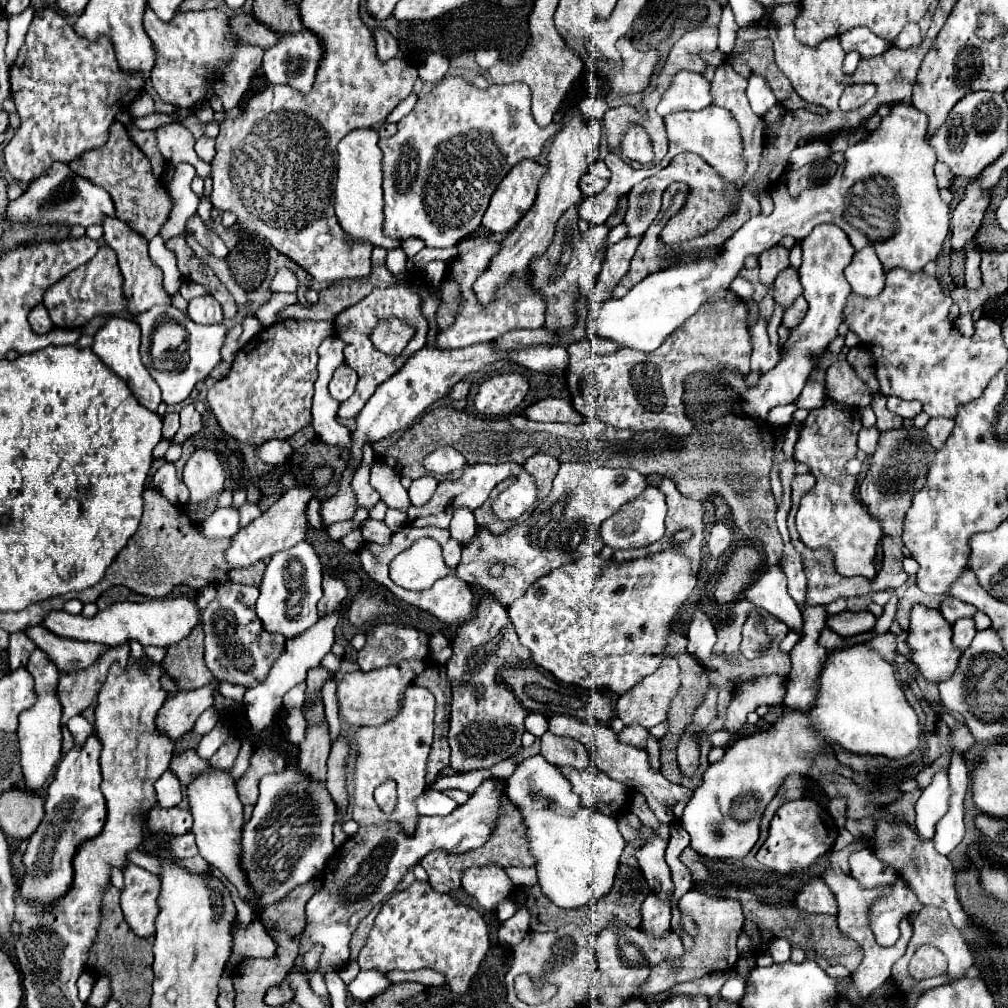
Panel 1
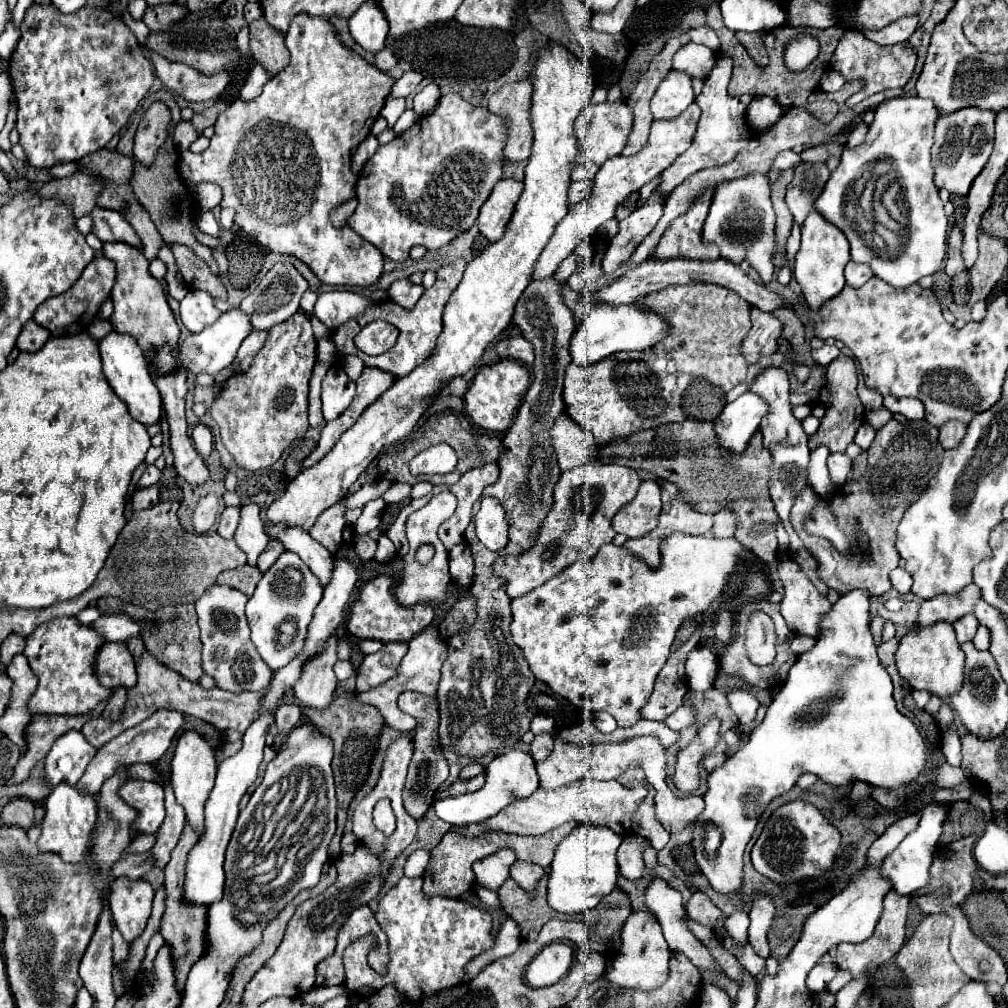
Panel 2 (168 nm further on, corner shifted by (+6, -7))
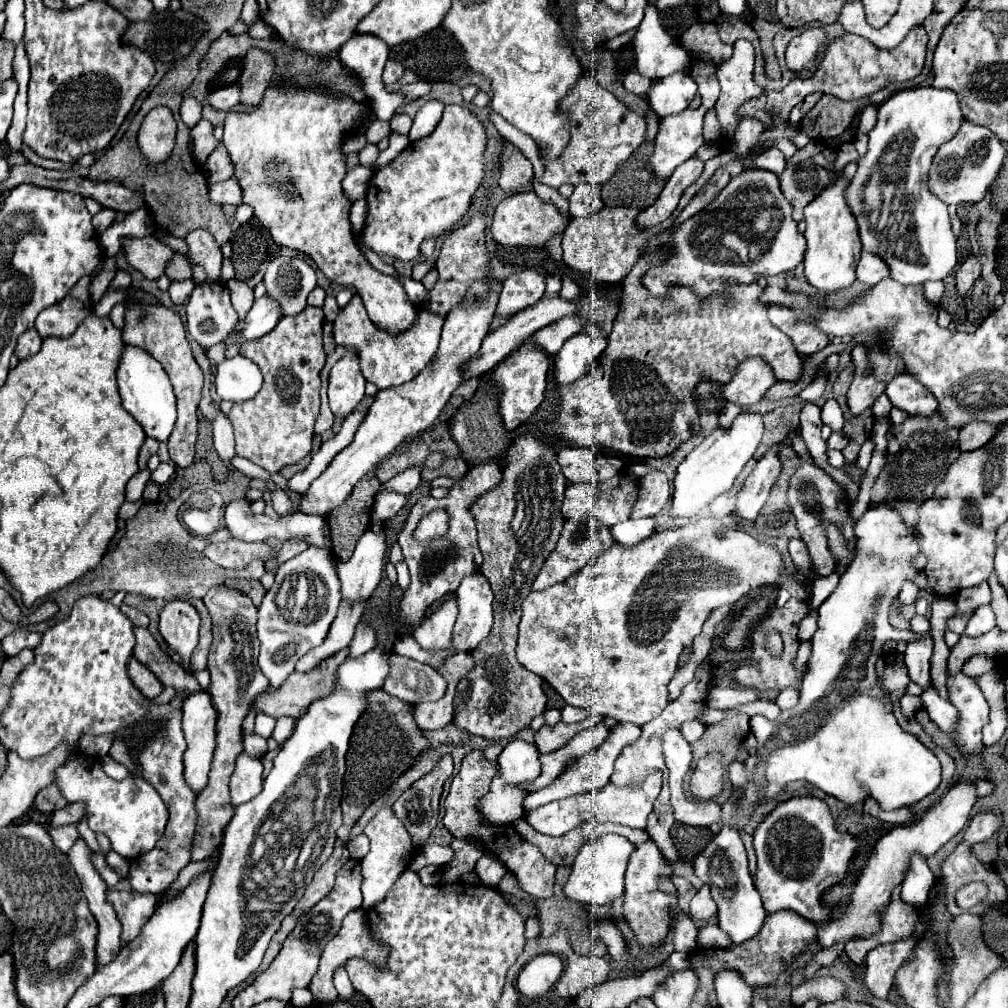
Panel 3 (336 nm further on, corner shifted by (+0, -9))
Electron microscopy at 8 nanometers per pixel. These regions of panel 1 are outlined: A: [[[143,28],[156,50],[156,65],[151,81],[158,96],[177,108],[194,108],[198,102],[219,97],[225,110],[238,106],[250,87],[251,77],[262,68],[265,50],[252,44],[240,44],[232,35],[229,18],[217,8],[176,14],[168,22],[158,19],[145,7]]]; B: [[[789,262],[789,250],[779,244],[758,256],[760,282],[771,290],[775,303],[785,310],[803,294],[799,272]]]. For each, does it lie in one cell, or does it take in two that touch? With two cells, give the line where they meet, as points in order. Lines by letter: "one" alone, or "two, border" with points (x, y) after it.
A: one
B: two, border (789, 267), (783, 269), (775, 277), (770, 289)

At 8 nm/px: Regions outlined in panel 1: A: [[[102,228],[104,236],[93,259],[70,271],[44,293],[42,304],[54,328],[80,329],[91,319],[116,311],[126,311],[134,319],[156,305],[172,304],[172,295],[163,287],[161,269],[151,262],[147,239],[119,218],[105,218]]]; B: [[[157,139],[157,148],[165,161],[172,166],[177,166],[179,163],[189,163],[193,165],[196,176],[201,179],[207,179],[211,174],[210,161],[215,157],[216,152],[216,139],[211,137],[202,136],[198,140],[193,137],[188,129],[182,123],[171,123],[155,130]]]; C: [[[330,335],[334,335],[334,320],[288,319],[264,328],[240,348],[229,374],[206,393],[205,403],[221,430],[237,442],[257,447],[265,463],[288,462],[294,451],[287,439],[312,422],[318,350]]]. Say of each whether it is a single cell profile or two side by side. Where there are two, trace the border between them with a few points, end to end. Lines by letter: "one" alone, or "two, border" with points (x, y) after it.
A: two, border (102, 242), (115, 253), (122, 277), (121, 291), (126, 302), (126, 310)
B: two, border (196, 140), (193, 145), (196, 154), (209, 163)
C: two, border (286, 440), (271, 439), (257, 447)

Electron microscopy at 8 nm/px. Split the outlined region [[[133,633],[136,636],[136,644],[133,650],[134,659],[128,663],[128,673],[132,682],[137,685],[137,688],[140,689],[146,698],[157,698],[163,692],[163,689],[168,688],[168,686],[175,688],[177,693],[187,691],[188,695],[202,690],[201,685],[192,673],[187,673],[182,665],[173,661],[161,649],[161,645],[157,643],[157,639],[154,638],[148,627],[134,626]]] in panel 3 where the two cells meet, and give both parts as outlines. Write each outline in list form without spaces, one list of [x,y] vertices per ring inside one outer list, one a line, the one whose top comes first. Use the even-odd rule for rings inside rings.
[[[134,626],[133,633],[136,636],[136,644],[133,657],[144,664],[159,680],[164,688],[173,687],[177,693],[187,691],[188,695],[202,690],[201,685],[192,673],[187,673],[182,665],[173,661],[157,643],[148,627]]]
[[[137,659],[129,661],[128,673],[132,682],[137,685],[146,698],[157,698],[163,692],[164,686],[159,677]]]

